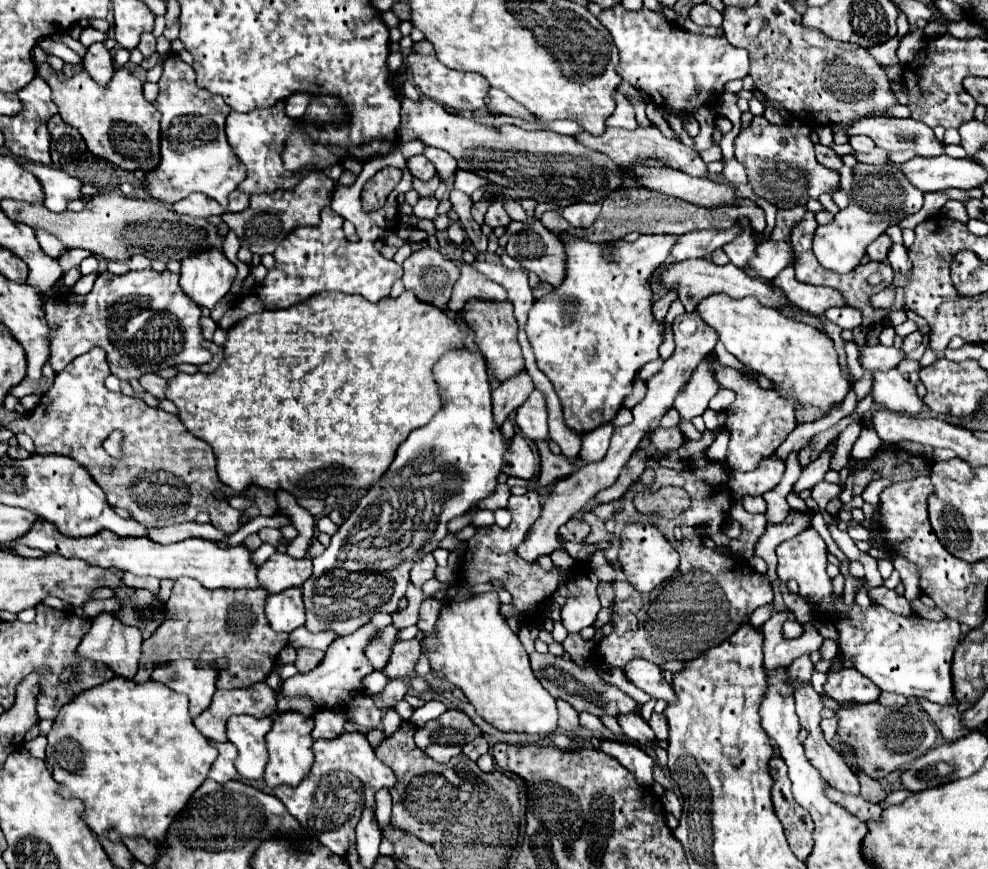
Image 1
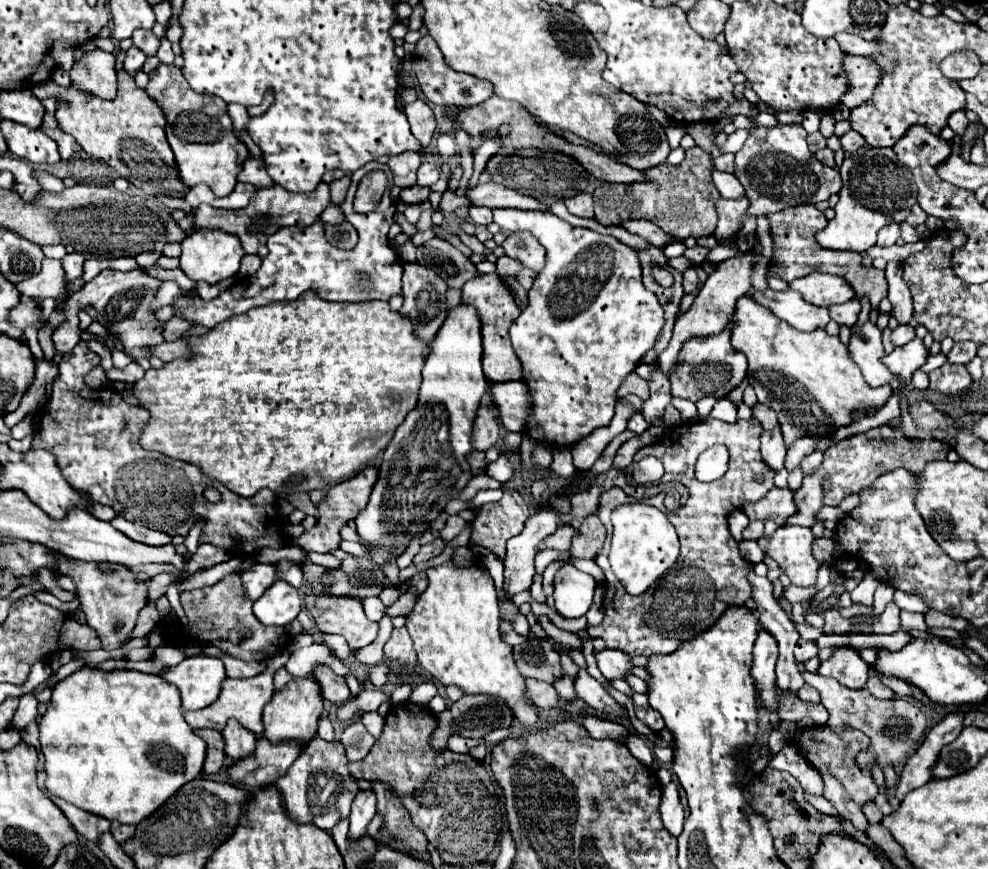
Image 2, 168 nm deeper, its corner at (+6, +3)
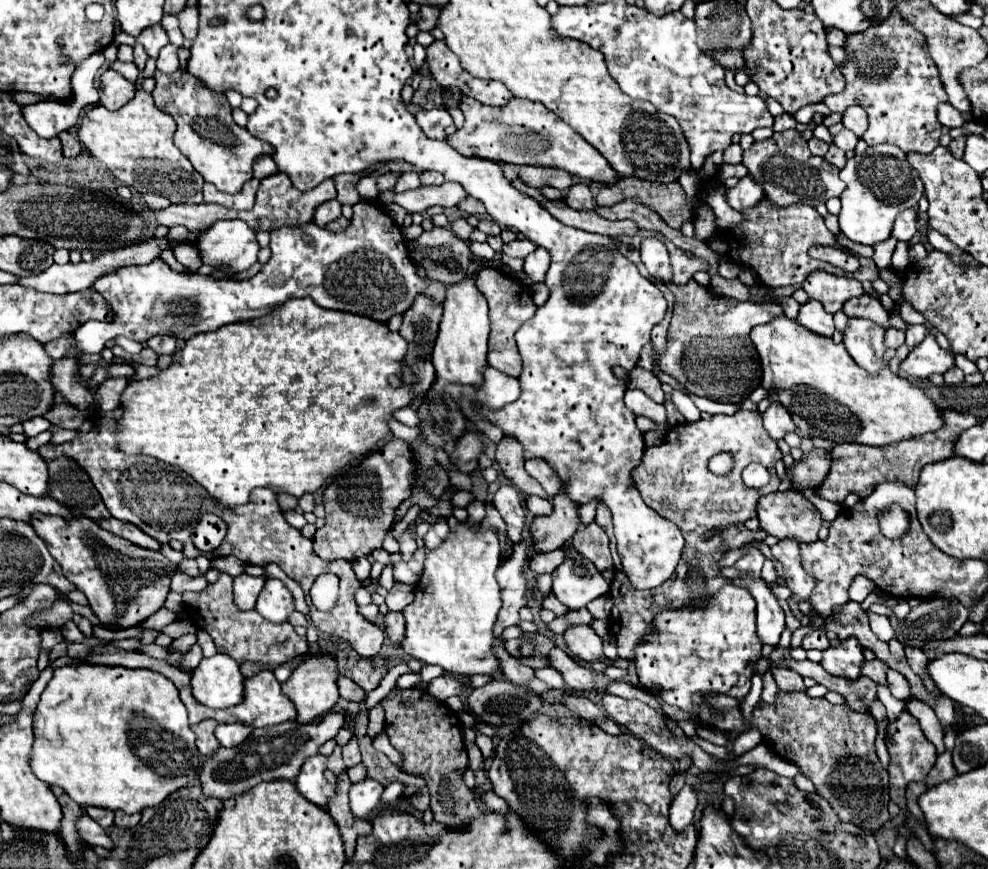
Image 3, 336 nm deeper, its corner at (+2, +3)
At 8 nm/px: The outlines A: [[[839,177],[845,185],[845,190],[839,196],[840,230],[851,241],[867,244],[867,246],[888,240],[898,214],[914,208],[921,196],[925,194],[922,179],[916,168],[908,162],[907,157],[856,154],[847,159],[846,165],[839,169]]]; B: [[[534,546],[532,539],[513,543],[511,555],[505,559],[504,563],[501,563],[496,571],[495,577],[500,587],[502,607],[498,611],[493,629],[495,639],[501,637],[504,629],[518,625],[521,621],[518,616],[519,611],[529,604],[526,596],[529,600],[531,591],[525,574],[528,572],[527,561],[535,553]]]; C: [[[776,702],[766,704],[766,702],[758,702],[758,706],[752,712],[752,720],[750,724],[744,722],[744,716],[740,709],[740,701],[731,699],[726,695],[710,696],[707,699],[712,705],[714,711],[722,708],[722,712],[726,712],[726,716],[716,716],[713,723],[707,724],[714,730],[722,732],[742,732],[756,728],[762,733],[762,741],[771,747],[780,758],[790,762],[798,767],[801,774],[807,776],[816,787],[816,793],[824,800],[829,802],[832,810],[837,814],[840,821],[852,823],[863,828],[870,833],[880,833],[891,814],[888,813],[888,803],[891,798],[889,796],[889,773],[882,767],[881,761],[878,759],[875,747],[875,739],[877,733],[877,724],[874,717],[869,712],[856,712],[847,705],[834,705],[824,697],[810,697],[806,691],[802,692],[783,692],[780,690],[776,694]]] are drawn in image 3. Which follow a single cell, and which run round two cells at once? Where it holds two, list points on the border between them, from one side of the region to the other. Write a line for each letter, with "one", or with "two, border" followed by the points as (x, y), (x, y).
A: one
B: one
C: one

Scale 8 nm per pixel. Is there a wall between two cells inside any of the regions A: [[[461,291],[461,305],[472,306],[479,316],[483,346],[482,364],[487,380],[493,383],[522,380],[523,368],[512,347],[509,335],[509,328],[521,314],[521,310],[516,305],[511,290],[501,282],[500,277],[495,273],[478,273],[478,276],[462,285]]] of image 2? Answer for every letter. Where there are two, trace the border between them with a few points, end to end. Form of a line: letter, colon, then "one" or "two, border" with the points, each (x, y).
A: one

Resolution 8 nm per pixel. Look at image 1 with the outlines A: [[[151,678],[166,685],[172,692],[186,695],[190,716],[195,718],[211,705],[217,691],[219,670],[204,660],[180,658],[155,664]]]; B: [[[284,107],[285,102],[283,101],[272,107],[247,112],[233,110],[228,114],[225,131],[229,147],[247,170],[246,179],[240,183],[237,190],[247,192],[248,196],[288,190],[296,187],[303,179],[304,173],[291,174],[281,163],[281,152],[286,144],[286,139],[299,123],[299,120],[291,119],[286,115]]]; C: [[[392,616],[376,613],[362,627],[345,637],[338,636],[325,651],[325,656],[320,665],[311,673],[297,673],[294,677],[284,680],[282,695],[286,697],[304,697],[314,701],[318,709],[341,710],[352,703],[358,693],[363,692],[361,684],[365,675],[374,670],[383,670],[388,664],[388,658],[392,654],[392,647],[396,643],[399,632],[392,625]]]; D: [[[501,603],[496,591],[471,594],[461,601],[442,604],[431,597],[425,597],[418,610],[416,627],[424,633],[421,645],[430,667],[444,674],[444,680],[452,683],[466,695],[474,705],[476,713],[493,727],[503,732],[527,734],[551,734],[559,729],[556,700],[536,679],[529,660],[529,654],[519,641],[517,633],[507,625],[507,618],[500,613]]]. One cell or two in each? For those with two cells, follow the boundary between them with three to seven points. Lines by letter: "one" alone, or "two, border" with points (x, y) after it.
A: one
B: one
C: two, border (391, 624), (380, 628), (365, 645), (365, 656), (375, 669)
D: two, border (442, 604), (433, 624), (433, 629), (424, 634)

